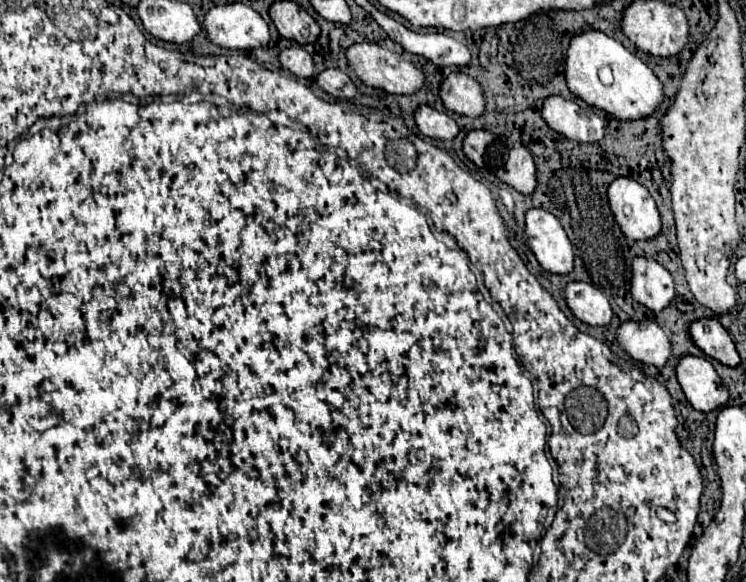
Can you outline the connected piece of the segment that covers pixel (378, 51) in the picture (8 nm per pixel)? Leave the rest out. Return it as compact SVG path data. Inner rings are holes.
M355 43L353 47L347 49L347 59L349 59L349 65L351 69L357 73L357 77L369 85L369 87L377 87L377 89L383 89L387 93L393 93L393 95L413 95L417 93L423 83L425 83L425 73L421 69L417 69L413 63L405 61L401 55L397 55L395 51L389 51L389 49L383 49L379 47L377 43Z

